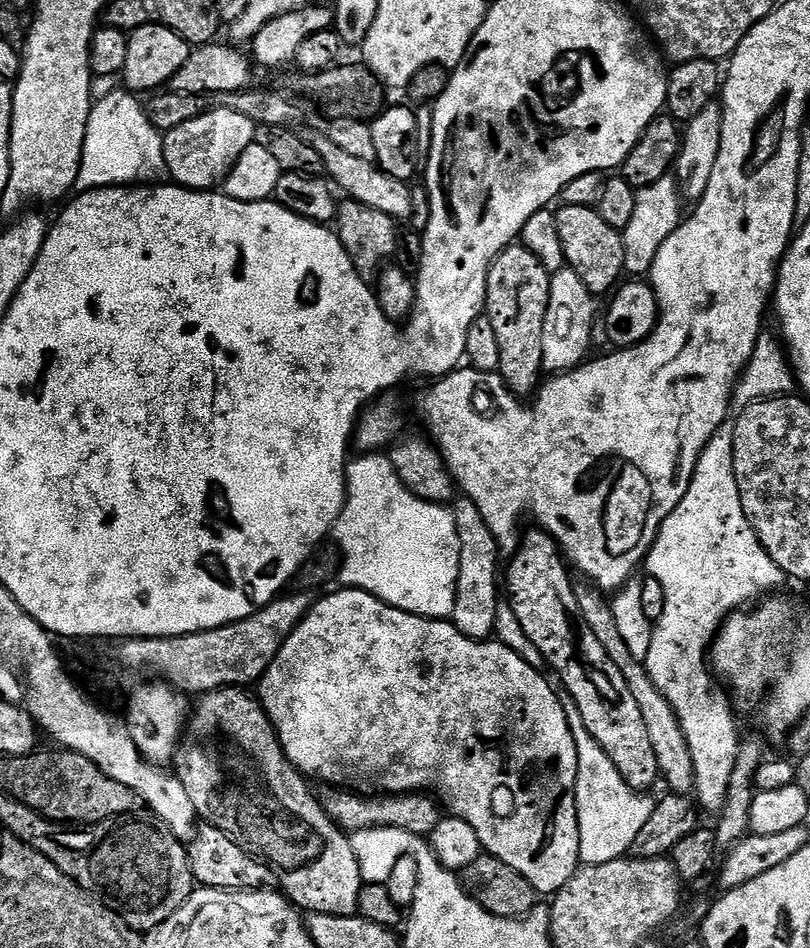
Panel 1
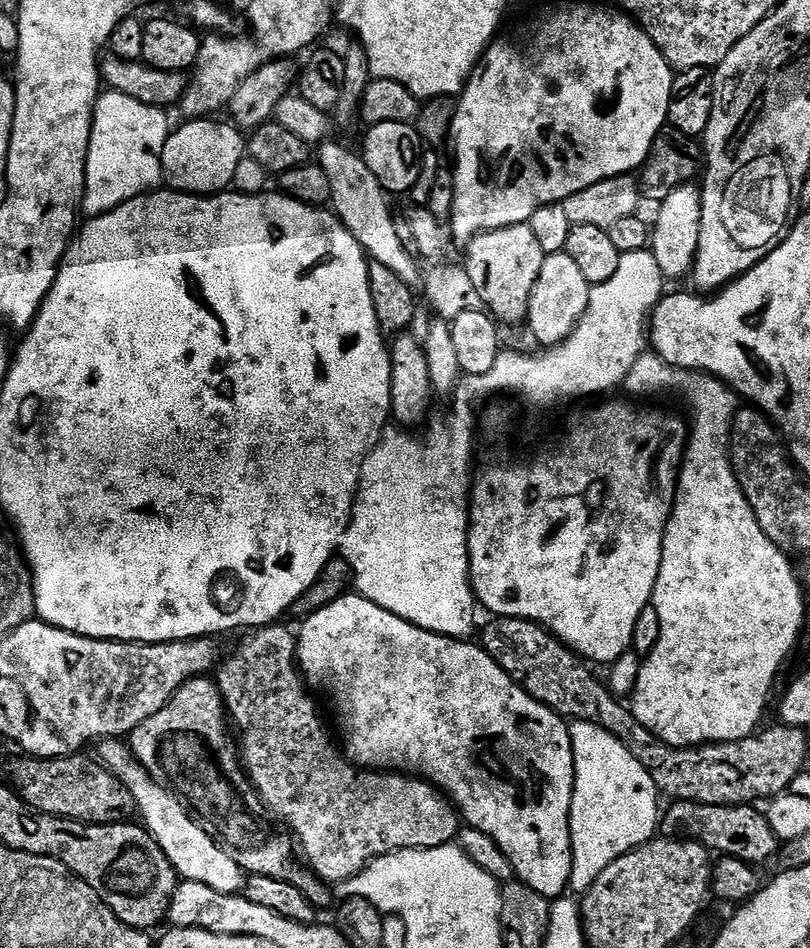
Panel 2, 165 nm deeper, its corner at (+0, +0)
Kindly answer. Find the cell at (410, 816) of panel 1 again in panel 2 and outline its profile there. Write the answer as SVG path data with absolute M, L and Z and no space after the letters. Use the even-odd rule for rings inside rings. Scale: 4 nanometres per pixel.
M273 622L265 624L263 628L258 628L247 633L248 636L228 657L219 661L218 667L214 672L214 679L217 688L220 689L220 696L224 699L226 715L233 729L241 728L238 735L238 751L242 757L242 763L249 780L252 781L252 787L260 795L263 807L268 808L281 820L288 824L287 831L294 837L295 843L304 851L307 867L315 872L321 880L332 886L343 885L344 881L367 868L373 860L380 856L389 856L391 852L401 852L411 848L437 848L443 844L453 843L457 839L458 833L462 827L462 817L456 811L451 800L440 791L434 784L427 780L421 780L411 774L393 774L383 770L365 770L352 763L347 755L342 754L341 749L332 741L330 733L324 729L324 720L320 717L320 708L311 700L310 689L304 683L303 676L300 675L300 665L296 663L296 637L297 633L292 632L284 625L284 622Z

